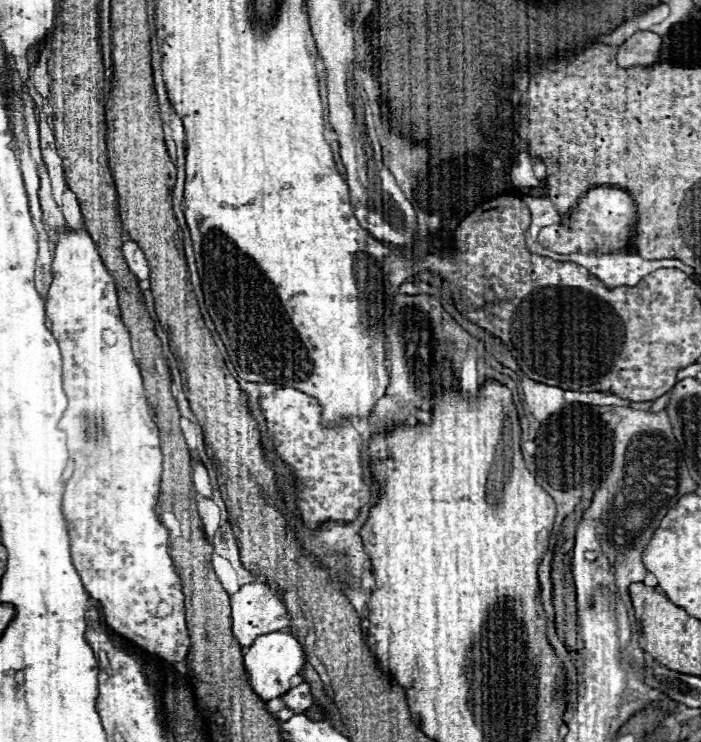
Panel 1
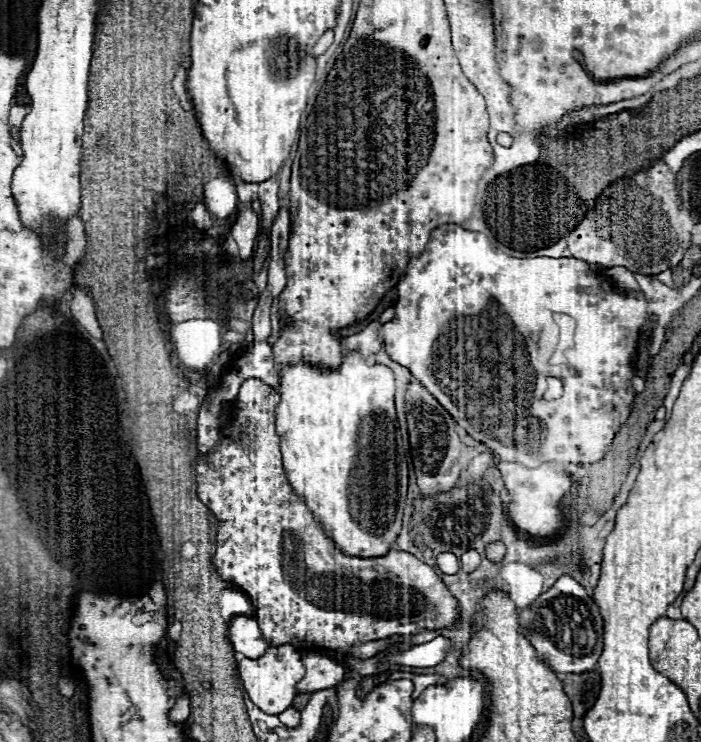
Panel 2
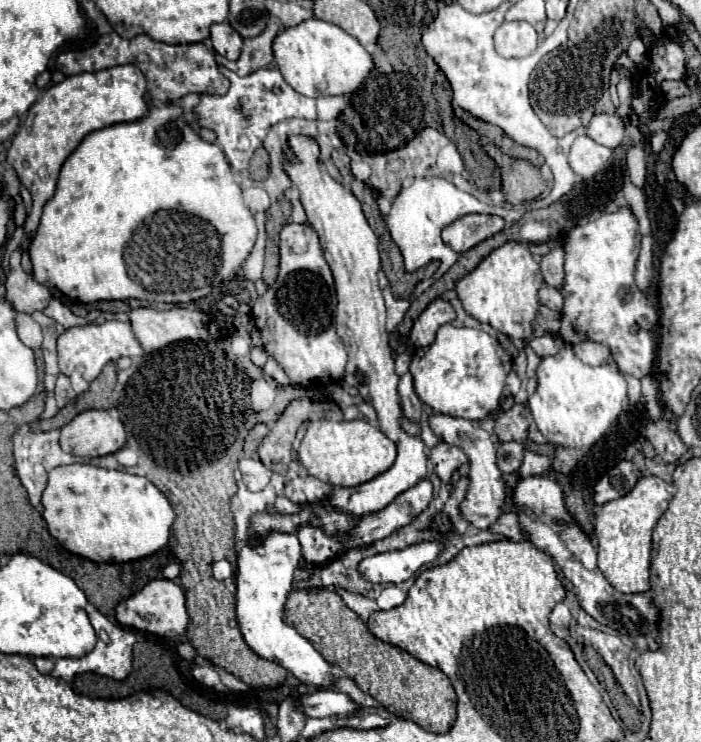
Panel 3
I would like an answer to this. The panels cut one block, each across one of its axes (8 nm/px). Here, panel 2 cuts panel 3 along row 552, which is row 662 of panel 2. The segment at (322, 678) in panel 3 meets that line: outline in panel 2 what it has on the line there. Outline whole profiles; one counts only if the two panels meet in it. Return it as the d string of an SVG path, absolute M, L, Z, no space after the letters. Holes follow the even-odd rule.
M288 644L272 646L272 648L268 648L266 654L262 654L262 658L256 658L256 660L244 658L238 664L238 668L240 668L240 680L242 680L244 690L248 692L250 700L268 714L284 712L296 696L296 684L304 678L304 666L300 660L300 652Z

